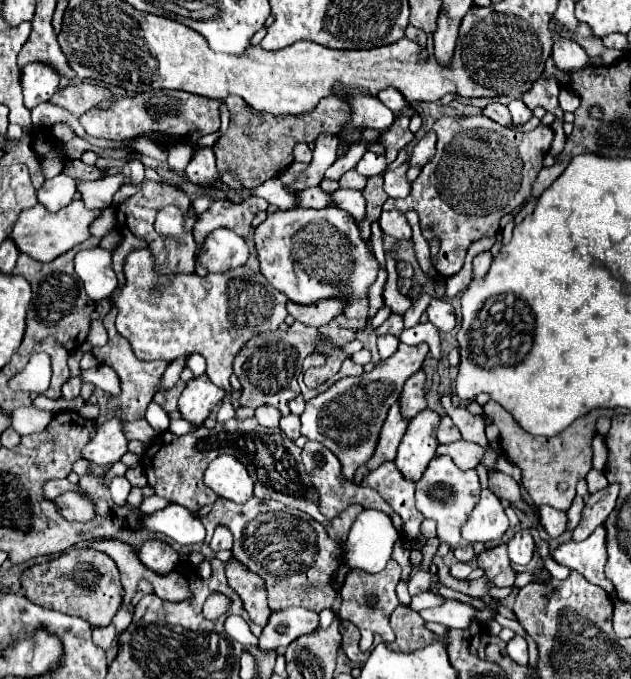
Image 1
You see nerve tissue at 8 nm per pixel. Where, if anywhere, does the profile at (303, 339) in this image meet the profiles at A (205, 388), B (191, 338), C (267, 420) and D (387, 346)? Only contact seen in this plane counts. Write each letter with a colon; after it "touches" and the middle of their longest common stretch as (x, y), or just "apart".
A: apart
B: touches (246, 342)
C: touches (271, 405)
D: apart

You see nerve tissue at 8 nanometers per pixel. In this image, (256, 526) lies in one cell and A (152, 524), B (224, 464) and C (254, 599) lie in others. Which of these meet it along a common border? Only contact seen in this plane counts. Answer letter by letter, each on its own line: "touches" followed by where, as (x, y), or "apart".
A: touches (203, 525)
B: touches (234, 501)
C: touches (258, 576)

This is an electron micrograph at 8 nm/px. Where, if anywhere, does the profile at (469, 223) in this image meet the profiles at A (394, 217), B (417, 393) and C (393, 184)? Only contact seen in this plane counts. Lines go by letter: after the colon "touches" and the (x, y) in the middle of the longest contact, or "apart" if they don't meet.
A: touches (393, 208)
B: apart
C: touches (405, 196)

